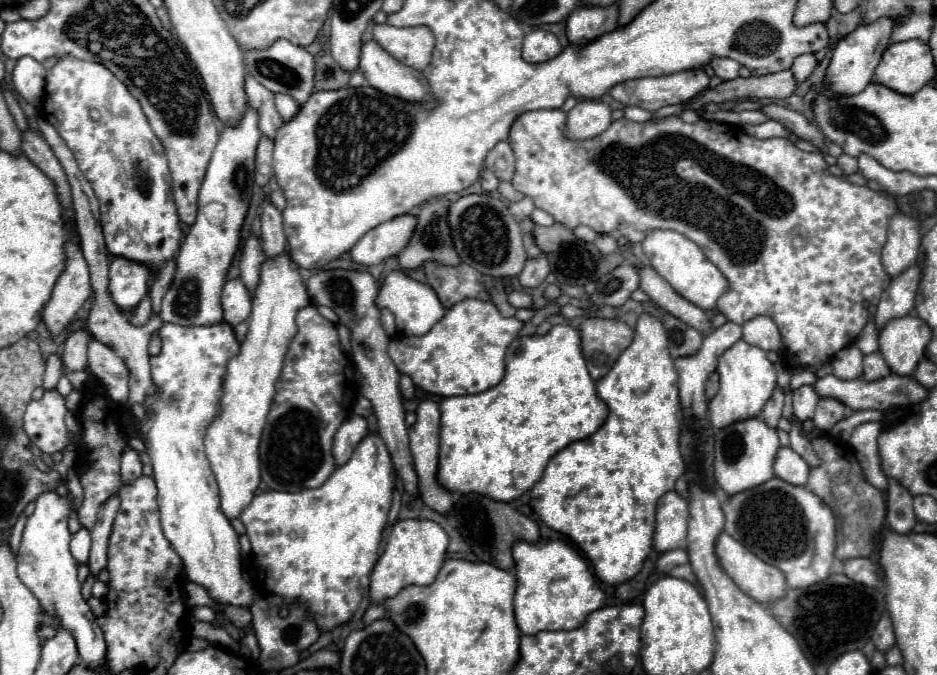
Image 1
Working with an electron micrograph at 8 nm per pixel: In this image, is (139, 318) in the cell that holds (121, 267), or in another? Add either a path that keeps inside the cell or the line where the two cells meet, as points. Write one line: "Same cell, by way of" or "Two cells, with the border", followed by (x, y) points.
Two cells, with the border (135, 307), (138, 304), (140, 304), (140, 302), (147, 295), (149, 295)

